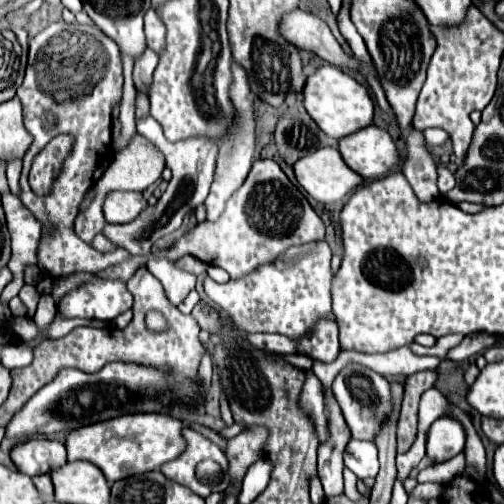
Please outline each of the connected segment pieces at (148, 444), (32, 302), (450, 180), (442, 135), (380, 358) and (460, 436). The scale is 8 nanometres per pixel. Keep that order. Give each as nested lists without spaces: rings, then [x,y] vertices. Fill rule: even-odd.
[[[129,413],[117,419],[97,423],[93,427],[83,427],[81,431],[71,431],[65,441],[67,459],[91,461],[105,473],[109,483],[115,483],[129,475],[159,469],[163,463],[177,459],[185,451],[185,439],[181,431],[183,431],[183,421],[171,415]]]
[[[25,284],[18,294],[21,301],[27,307],[27,319],[33,319],[40,299],[39,293],[36,291],[35,286]]]
[[[437,165],[437,173],[439,173],[439,181],[437,181],[437,187],[439,191],[445,195],[447,191],[451,191],[455,187],[455,175],[445,167],[445,165]]]
[[[425,129],[423,135],[425,135],[425,141],[429,147],[439,147],[445,141],[449,141],[449,133],[443,129]]]
[[[401,347],[385,355],[365,355],[365,353],[355,353],[355,351],[341,351],[337,361],[343,361],[343,365],[359,363],[381,375],[413,375],[415,371],[435,369],[439,365],[437,357],[415,355],[409,347]]]
[[[439,417],[429,433],[427,433],[427,455],[441,463],[455,455],[459,455],[465,449],[467,433],[455,417]]]

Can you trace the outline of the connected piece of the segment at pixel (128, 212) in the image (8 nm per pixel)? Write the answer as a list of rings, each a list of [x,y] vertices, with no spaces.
[[[117,191],[117,195],[109,195],[109,199],[105,199],[105,219],[111,225],[125,225],[137,219],[145,207],[147,201],[141,193]]]

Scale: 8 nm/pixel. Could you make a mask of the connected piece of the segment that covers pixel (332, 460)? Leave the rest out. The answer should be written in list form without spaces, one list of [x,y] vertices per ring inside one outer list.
[[[331,395],[331,413],[329,413],[329,441],[325,447],[318,447],[318,476],[325,489],[325,497],[335,497],[343,493],[343,449],[351,439],[349,429],[336,399]]]

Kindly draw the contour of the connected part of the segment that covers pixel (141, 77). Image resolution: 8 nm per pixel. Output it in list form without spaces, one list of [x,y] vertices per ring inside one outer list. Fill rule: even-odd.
[[[147,47],[145,49],[145,55],[141,55],[135,61],[135,69],[133,69],[133,81],[135,81],[135,87],[139,91],[149,93],[149,79],[153,75],[155,67],[157,67],[157,53]]]

